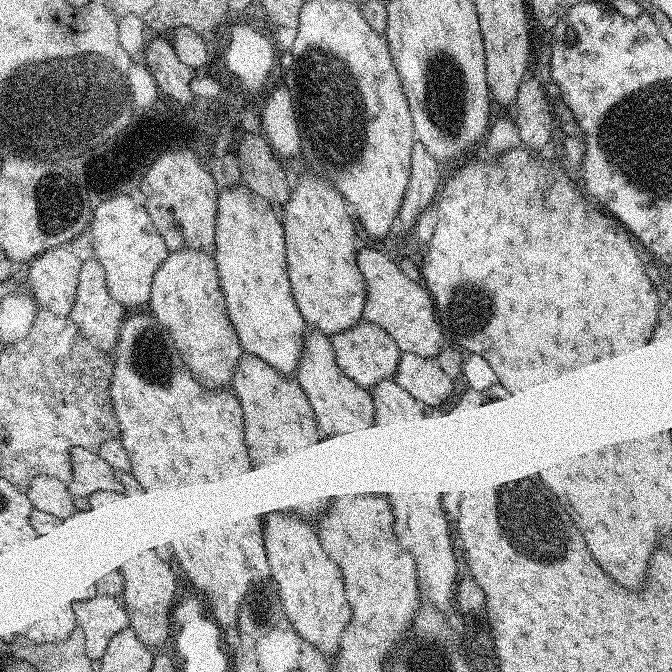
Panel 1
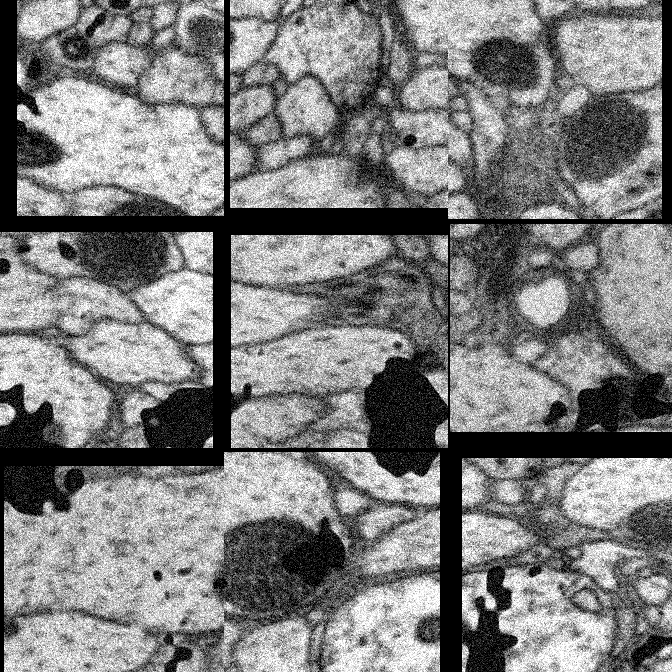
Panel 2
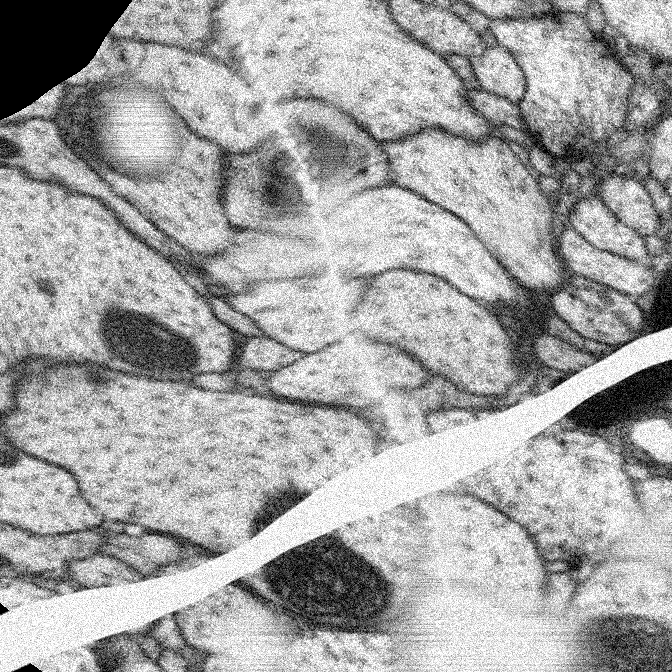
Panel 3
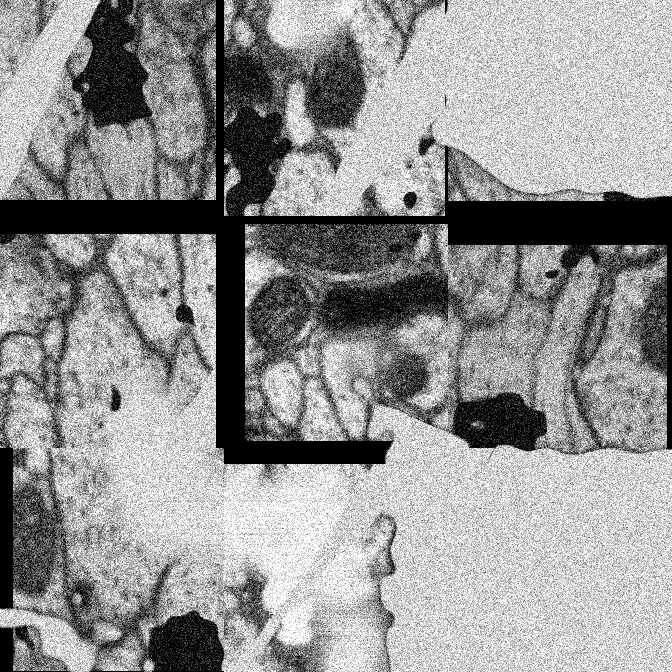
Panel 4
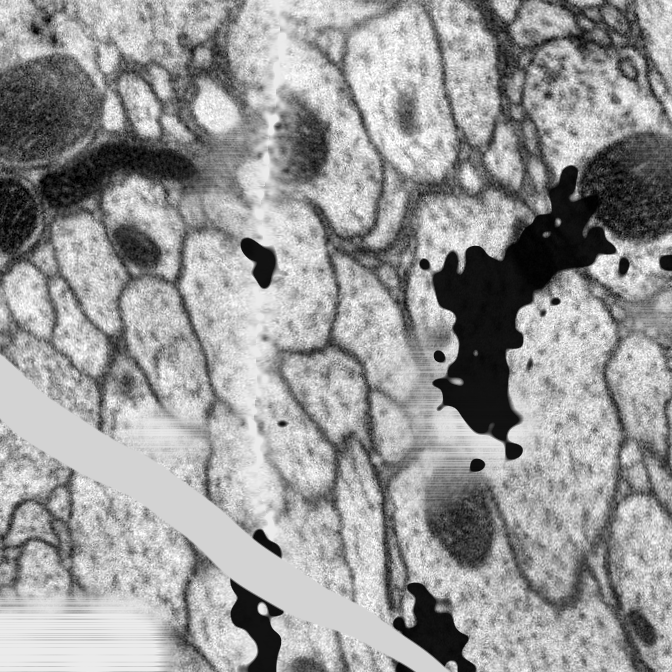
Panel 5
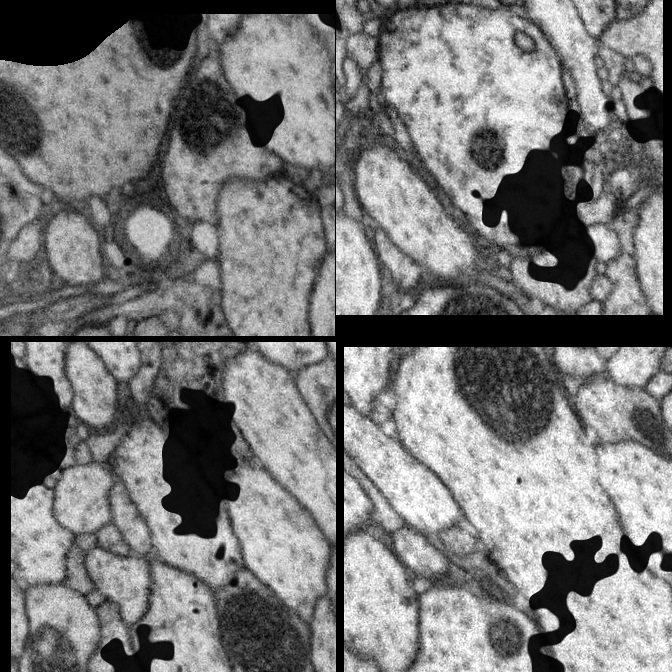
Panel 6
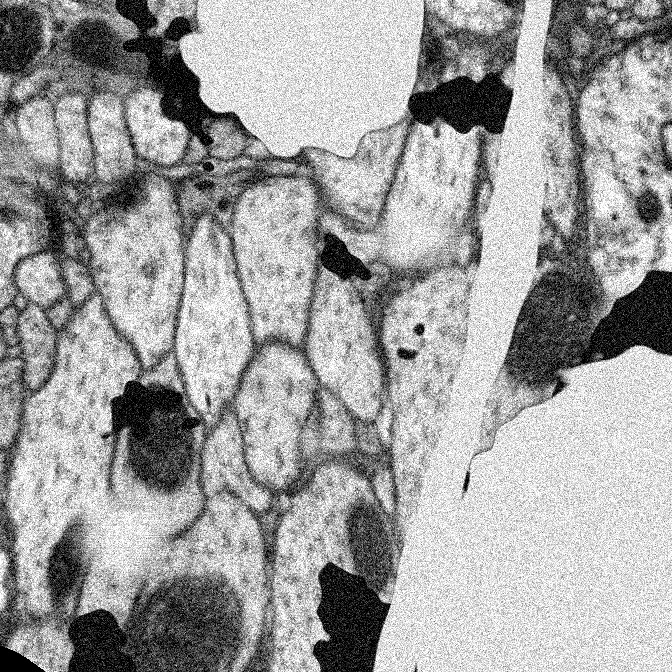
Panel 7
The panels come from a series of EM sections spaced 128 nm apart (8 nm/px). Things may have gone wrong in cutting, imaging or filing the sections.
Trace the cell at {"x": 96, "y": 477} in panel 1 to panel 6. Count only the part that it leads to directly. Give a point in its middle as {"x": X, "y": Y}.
{"x": 82, "y": 502}

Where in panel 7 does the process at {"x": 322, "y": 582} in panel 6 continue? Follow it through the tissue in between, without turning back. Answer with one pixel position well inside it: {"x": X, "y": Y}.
{"x": 213, "y": 342}

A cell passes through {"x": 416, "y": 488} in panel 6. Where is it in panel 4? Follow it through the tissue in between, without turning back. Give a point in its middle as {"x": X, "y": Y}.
{"x": 162, "y": 84}

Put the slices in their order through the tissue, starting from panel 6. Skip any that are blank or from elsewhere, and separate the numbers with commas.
6, 2, 7, 3, 4, 5, 1

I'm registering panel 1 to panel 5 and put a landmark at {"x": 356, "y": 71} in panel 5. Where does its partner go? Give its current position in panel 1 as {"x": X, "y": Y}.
{"x": 401, "y": 55}

